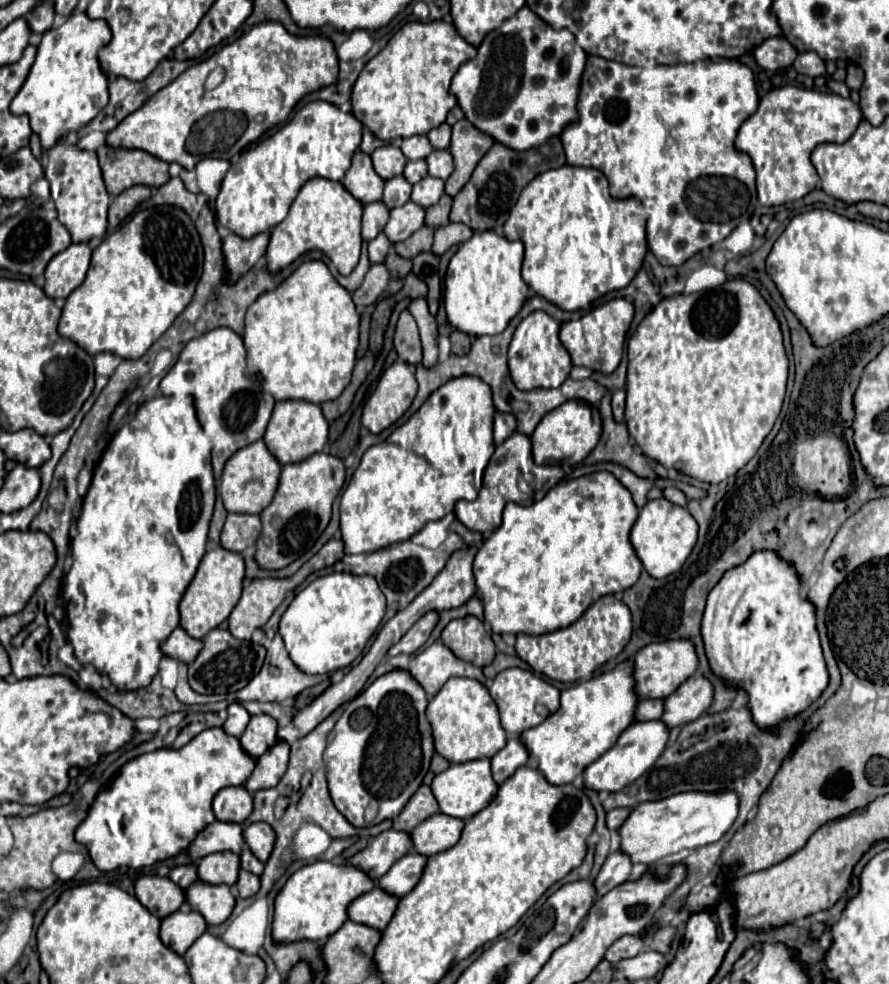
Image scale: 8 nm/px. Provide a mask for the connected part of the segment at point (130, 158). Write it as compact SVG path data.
M104 147L104 153L98 149L100 169L106 183L106 189L112 197L120 195L132 185L160 187L168 183L168 163L138 151L138 149L114 149L114 159L110 159L112 149Z

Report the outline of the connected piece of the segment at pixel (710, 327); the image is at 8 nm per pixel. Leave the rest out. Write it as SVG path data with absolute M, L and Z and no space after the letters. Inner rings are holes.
M730 279L718 289L694 293L694 295L674 295L668 299L662 299L638 325L634 335L628 339L628 373L626 375L626 415L624 421L628 425L628 433L636 441L636 445L642 449L642 453L656 463L664 465L666 469L674 467L680 473L694 477L704 483L720 483L732 475L736 475L738 469L742 469L758 451L764 437L774 427L774 421L780 415L784 393L786 393L786 379L788 379L788 359L782 343L782 331L780 325L768 307L768 303L760 297L756 287L752 287L744 279Z

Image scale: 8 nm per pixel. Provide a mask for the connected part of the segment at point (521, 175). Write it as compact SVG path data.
M552 137L550 143L530 149L530 151L514 151L500 143L494 143L492 149L478 161L470 181L454 197L450 221L464 223L474 233L496 229L504 225L504 221L508 219L510 207L518 201L522 189L528 185L528 181L532 181L532 177L540 175L542 171L548 171L552 167L562 167L562 165L566 165L566 159L564 159L560 137Z

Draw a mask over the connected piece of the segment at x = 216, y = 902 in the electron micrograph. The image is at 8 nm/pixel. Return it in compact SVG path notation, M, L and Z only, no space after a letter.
M200 879L184 889L184 897L190 909L198 911L208 925L224 923L230 917L236 901L226 885L210 885Z

